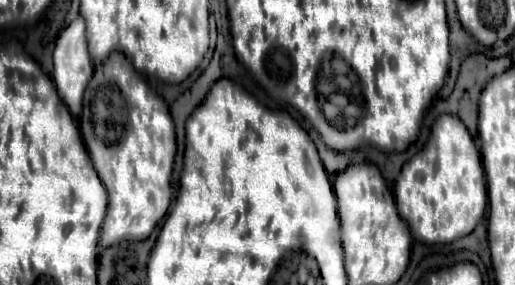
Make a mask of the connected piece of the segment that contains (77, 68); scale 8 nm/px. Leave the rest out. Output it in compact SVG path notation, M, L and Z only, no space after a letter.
M76 18L58 38L56 48L54 48L54 72L52 72L52 82L60 94L60 98L64 100L64 104L68 104L68 110L72 112L74 118L80 116L80 108L82 108L82 96L84 96L84 88L88 84L88 80L94 74L94 66L88 54L88 46L86 46L86 24L82 18Z

